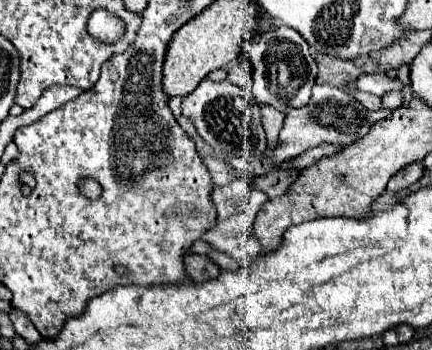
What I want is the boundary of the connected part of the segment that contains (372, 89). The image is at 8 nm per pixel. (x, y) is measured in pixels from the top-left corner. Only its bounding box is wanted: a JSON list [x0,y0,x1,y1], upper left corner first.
[344,74,402,96]

